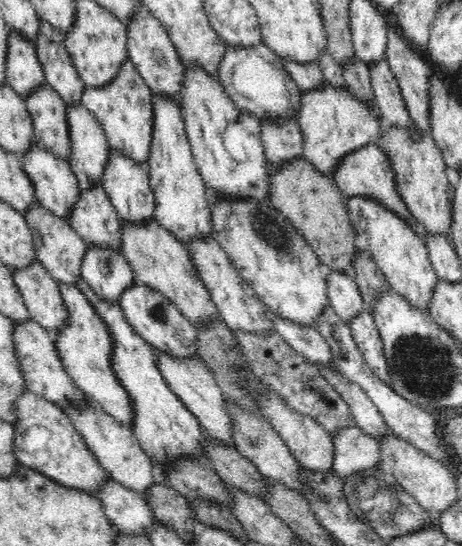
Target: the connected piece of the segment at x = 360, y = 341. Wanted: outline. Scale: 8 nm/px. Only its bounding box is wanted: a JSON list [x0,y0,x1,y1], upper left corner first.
[348,310,390,385]

